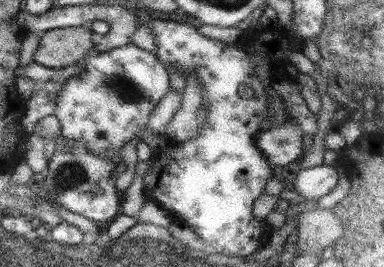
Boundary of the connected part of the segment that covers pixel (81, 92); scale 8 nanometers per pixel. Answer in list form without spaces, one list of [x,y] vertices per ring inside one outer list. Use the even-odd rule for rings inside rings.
[[[133,44],[112,48],[100,53],[89,53],[83,59],[84,68],[61,82],[57,89],[53,116],[60,124],[60,134],[67,140],[73,140],[84,146],[91,154],[106,158],[115,165],[122,162],[119,150],[127,140],[139,133],[147,125],[149,114],[163,95],[170,90],[164,64],[158,58]]]

